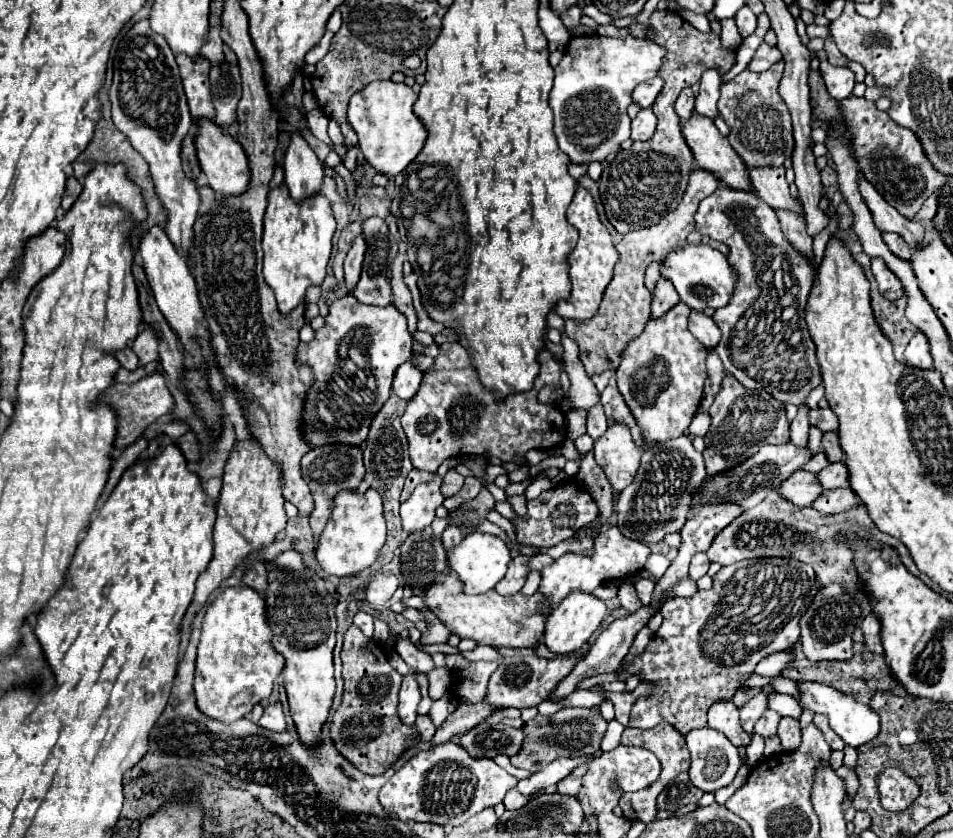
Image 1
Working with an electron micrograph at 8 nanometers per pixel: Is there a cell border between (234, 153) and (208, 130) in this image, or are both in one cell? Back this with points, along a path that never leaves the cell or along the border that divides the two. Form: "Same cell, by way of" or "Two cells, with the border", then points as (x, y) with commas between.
Same cell, by way of (222, 143)

